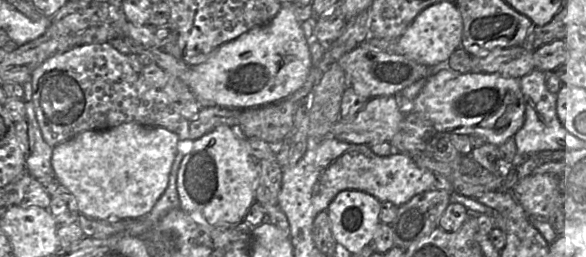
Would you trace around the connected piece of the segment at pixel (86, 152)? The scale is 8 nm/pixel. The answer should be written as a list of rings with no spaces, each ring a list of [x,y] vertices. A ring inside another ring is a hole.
[[[136,122],[105,130],[86,130],[55,146],[51,164],[60,185],[71,193],[79,213],[114,222],[145,216],[168,186],[179,137],[159,126]]]

